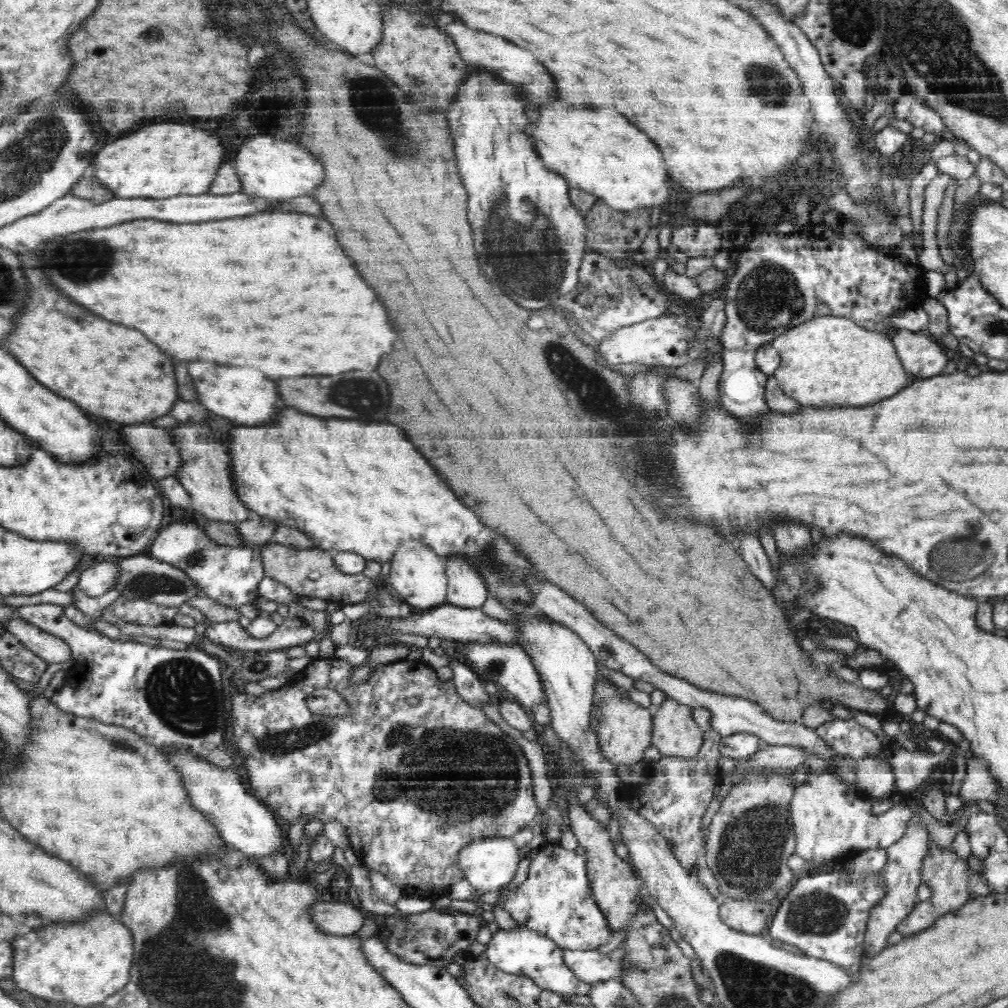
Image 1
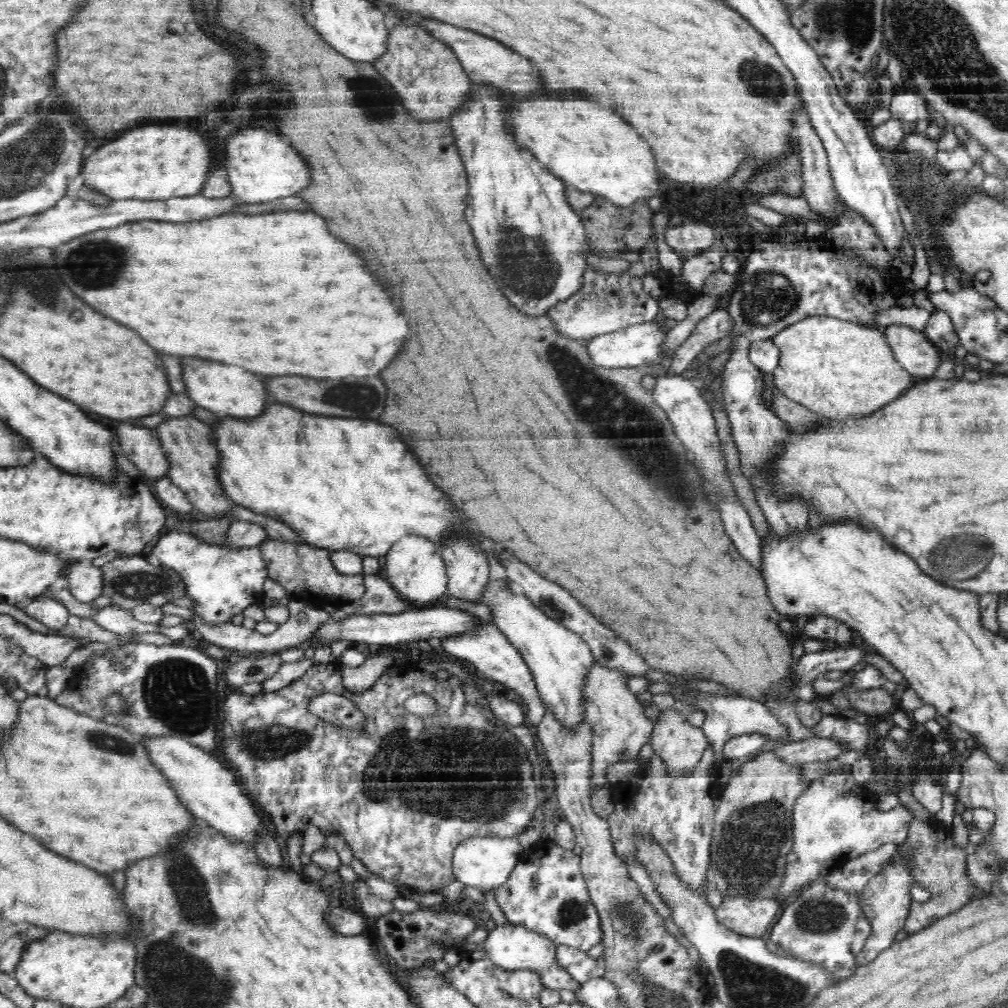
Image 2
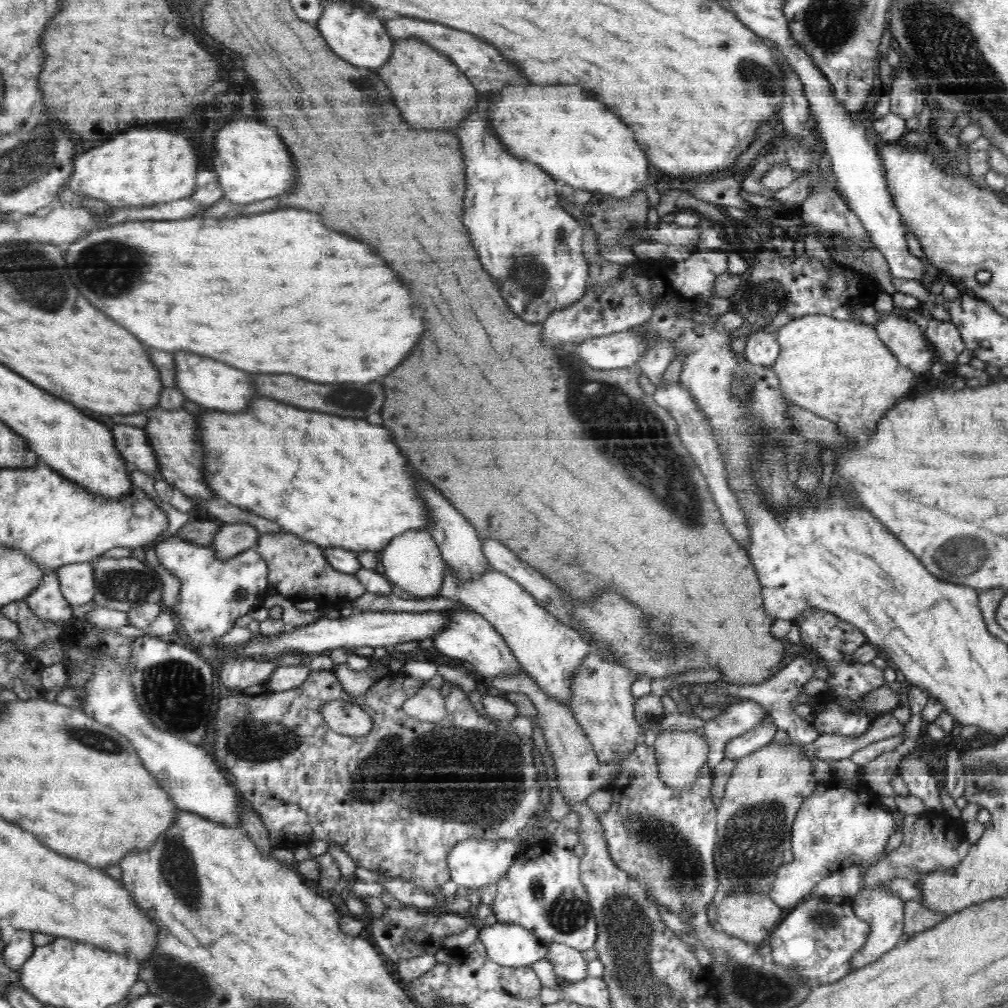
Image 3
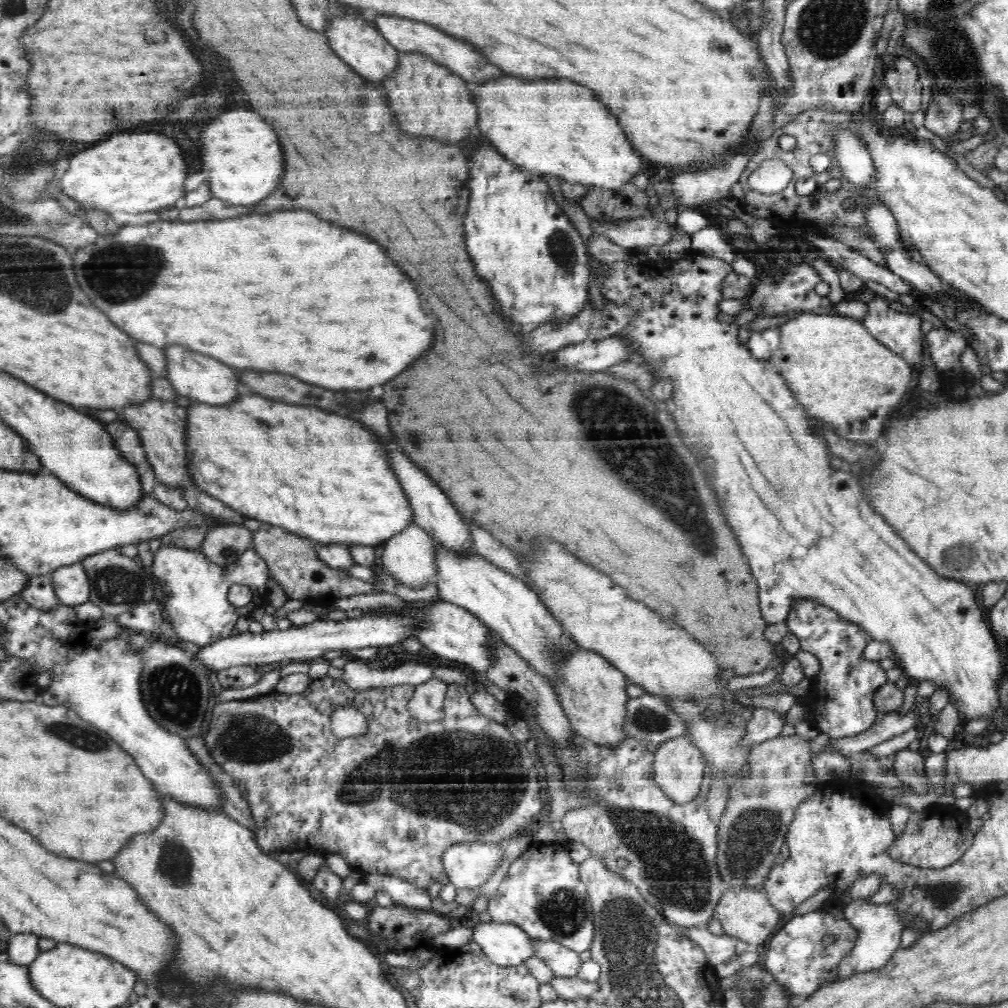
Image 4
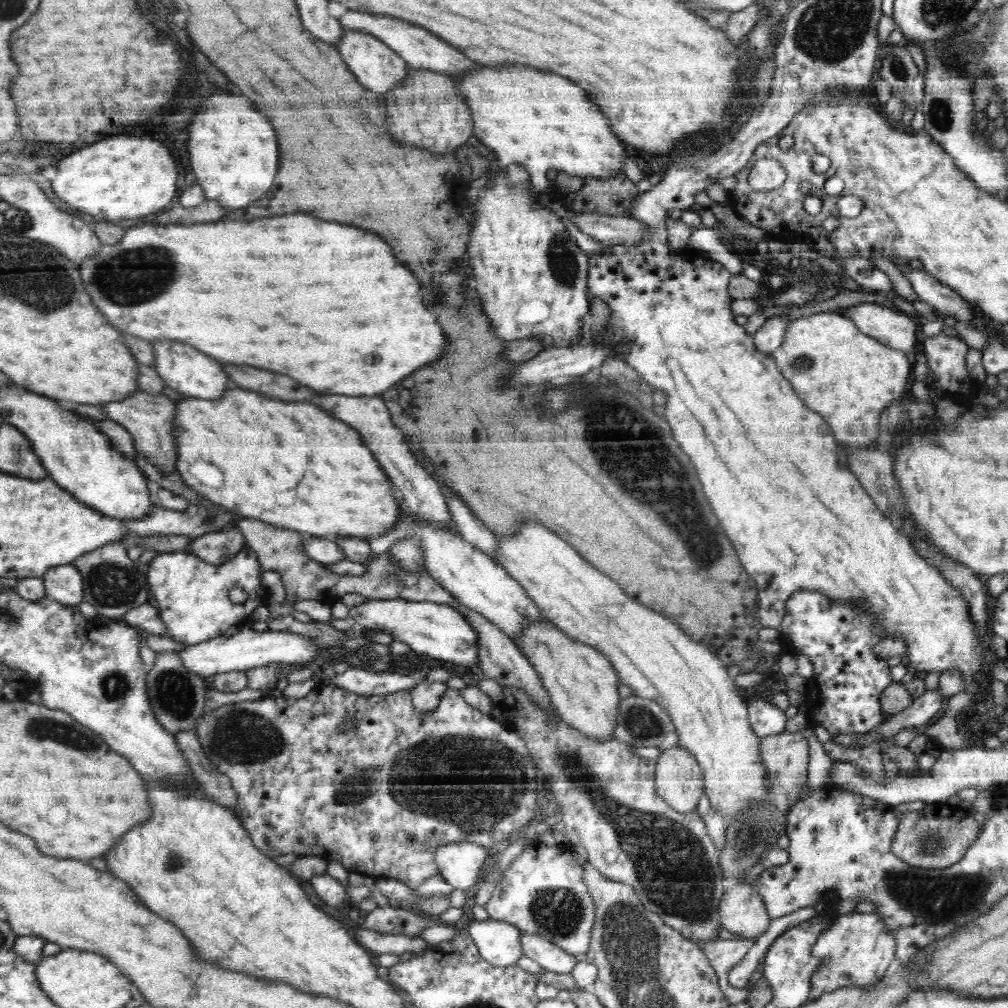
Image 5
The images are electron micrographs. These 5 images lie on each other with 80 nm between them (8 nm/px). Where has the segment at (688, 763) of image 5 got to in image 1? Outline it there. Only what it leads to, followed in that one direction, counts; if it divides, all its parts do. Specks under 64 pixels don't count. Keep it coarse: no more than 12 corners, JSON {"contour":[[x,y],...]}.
{"contour":[[667,698],[653,716],[651,745],[692,758],[703,730],[693,708]]}

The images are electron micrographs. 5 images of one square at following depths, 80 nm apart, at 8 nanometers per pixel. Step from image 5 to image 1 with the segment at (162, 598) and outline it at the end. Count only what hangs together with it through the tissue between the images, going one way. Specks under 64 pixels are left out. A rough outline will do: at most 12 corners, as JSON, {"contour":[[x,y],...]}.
{"contour":[[194,521],[159,531],[152,558],[216,604],[255,603],[260,548],[221,545]]}

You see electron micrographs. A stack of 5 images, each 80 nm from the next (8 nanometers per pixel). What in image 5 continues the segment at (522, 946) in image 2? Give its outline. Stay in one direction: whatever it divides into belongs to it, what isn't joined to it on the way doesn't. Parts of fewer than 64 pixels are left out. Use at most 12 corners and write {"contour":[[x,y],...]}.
{"contour":[[474,919],[466,930],[480,956],[509,967],[523,955],[522,931]]}

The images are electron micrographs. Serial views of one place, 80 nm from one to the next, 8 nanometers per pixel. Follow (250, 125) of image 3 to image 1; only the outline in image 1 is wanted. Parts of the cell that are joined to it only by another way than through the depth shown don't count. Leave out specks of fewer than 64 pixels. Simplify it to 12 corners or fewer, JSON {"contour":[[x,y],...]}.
{"contour":[[268,134],[233,163],[239,191],[270,201],[310,194],[322,164]]}

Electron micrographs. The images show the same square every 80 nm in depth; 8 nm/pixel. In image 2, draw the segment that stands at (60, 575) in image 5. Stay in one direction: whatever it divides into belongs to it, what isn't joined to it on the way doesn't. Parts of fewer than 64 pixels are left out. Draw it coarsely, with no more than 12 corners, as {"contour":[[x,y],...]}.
{"contour":[[90,562],[70,563],[63,582],[82,603],[101,596],[105,570]]}

